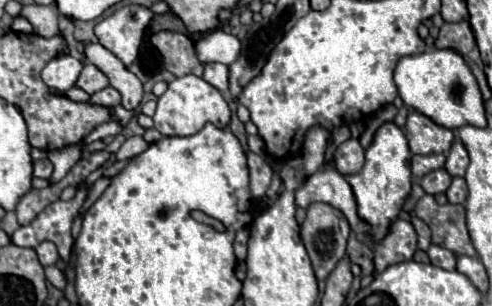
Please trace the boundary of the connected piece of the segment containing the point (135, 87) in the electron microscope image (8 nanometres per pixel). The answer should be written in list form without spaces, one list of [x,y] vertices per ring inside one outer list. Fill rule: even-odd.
[[[93,43],[85,47],[85,55],[89,59],[89,63],[97,65],[107,77],[109,83],[121,93],[123,97],[123,107],[125,109],[135,109],[141,103],[143,97],[143,85],[141,81],[121,63],[121,59],[117,59],[111,51],[107,51],[103,45]]]

